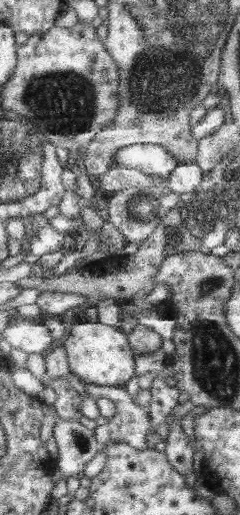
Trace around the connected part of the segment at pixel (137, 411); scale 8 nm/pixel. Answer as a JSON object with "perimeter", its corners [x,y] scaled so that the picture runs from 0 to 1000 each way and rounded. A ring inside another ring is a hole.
{"perimeter":[[[321,738],[338,753],[396,771],[450,773],[488,781],[492,800],[438,825],[400,831],[404,854],[425,870],[454,858],[529,858],[575,874],[608,874],[608,847],[638,835],[625,829],[617,794],[554,777],[525,750],[442,750],[392,744],[346,744]]]}

